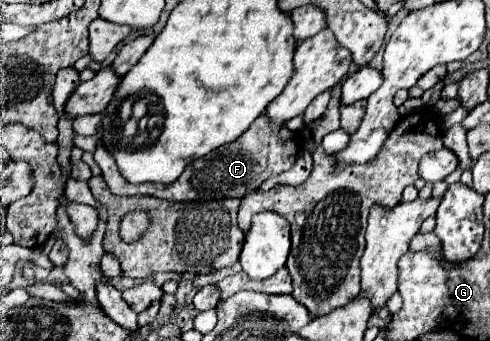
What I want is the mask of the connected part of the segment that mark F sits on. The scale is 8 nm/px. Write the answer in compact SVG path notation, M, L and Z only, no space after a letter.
M260 116L238 140L216 148L214 152L206 154L204 158L194 160L194 164L190 164L174 184L150 184L150 182L148 184L128 184L120 176L116 162L112 162L112 156L106 152L106 148L102 144L98 144L98 148L94 152L94 160L102 168L102 178L106 180L108 188L118 196L156 196L156 198L170 200L170 202L194 202L194 200L246 196L254 188L260 188L260 184L266 178L290 170L296 162L298 144L300 144L300 138L294 132L290 132L286 126L268 124L268 118Z

